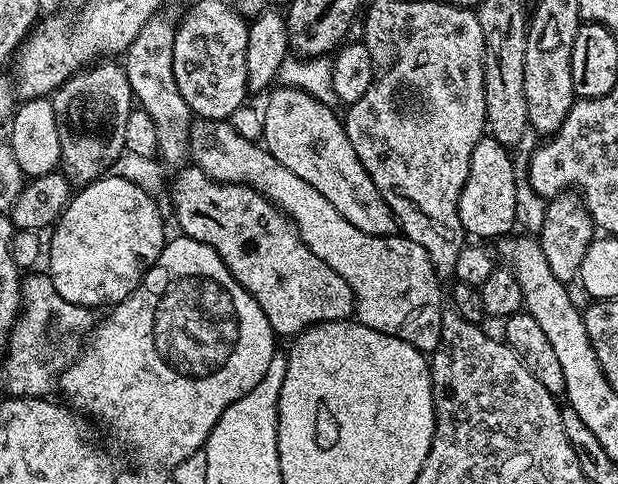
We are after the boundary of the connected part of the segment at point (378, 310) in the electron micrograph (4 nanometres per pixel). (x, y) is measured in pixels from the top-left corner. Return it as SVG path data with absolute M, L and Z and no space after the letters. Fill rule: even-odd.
M196 119L191 125L191 142L189 145L189 156L197 167L205 173L210 180L220 180L222 184L247 184L253 190L261 193L270 204L280 208L295 224L299 231L301 242L325 262L345 282L349 282L351 293L355 296L354 319L360 324L369 326L381 334L389 334L393 338L401 338L401 342L409 342L417 351L430 354L435 351L441 338L441 318L445 307L445 288L435 273L435 264L429 258L425 246L407 239L402 234L393 236L374 236L365 234L365 230L357 230L341 214L337 214L337 206L333 202L328 202L318 190L313 190L309 182L302 178L297 178L293 170L285 170L273 154L269 154L262 143L241 138L237 130L233 130L230 123L221 120L201 120Z

